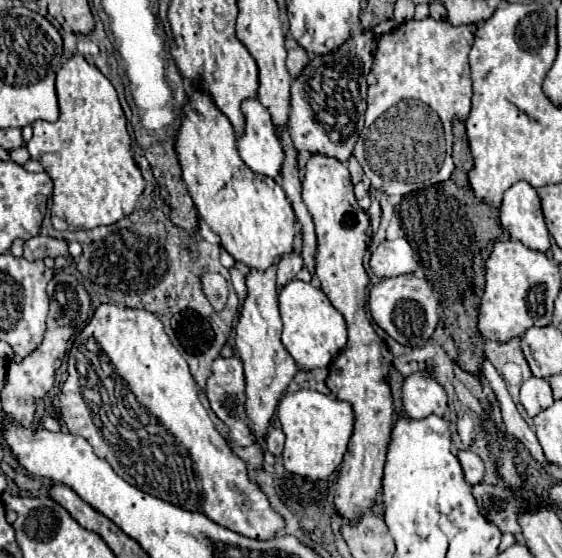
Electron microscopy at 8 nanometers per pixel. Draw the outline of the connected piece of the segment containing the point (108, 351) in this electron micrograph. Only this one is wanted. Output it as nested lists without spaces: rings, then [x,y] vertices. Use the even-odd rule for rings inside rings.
[[[102,304],[78,334],[68,354],[68,380],[58,398],[58,410],[72,434],[88,440],[94,454],[106,460],[128,484],[188,512],[200,512],[212,522],[246,538],[268,540],[284,528],[284,518],[270,506],[262,488],[248,478],[248,464],[232,452],[202,406],[194,378],[182,354],[164,334],[162,322],[146,312]]]

